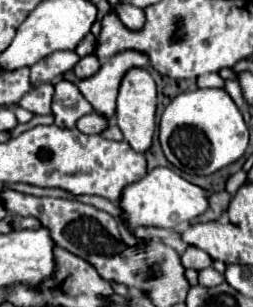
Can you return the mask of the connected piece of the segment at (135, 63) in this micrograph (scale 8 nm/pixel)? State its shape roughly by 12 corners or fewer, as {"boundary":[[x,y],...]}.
{"boundary":[[121,51],[79,91],[105,119],[115,115],[121,77],[131,67],[149,67],[145,53]]}

